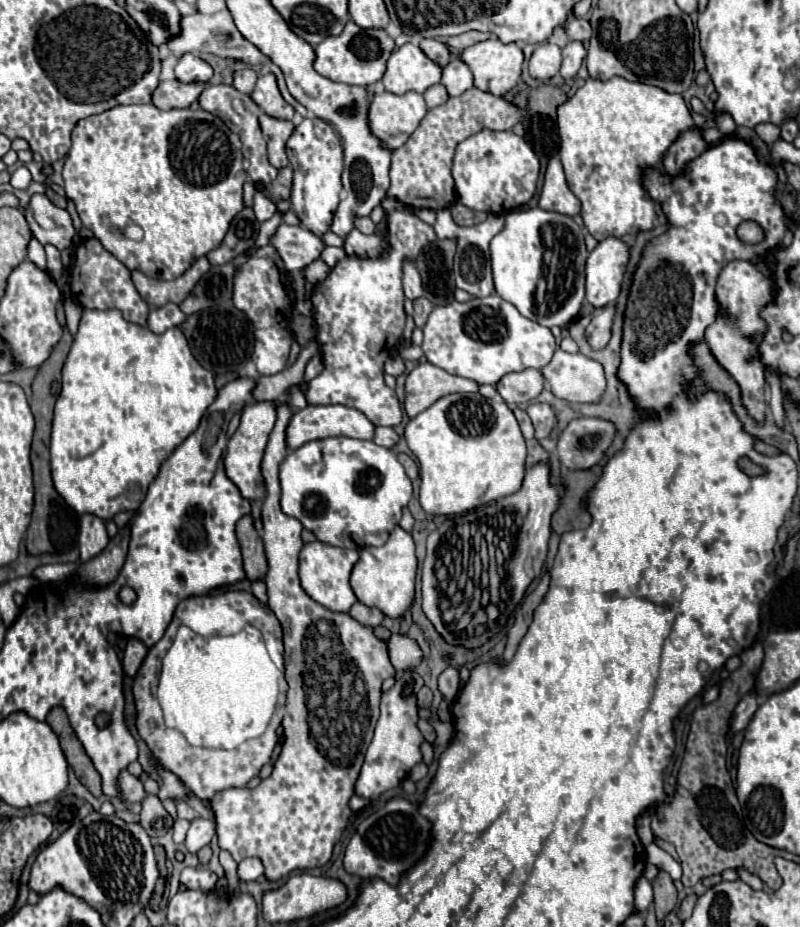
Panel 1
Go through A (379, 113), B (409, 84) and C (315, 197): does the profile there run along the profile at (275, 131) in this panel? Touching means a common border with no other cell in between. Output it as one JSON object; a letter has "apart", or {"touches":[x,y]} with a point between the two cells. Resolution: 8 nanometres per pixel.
{"A":"apart","B":"apart","C":{"touches":[285,145]}}

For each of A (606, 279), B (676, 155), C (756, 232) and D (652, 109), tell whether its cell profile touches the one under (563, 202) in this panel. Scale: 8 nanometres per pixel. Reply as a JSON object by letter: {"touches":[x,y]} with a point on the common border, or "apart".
{"A":"apart","B":"apart","C":"apart","D":{"touches":[568,185]}}

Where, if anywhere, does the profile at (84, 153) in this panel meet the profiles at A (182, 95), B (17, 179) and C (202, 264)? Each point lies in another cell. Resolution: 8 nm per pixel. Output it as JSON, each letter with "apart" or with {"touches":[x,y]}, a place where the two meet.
{"A":{"touches":[168,109]},"B":"apart","C":{"touches":[166,279]}}

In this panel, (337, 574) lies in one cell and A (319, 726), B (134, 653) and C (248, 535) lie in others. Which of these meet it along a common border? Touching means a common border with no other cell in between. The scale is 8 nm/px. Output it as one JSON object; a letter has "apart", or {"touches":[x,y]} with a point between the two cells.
{"A":{"touches":[307,593]},"B":"apart","C":"apart"}

